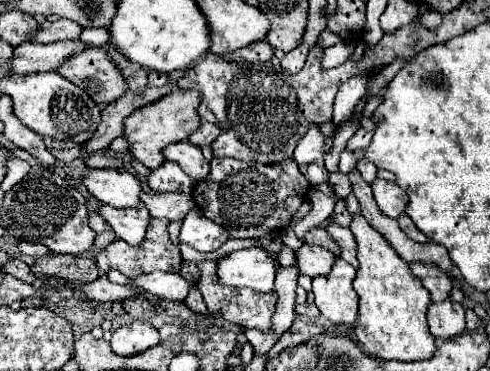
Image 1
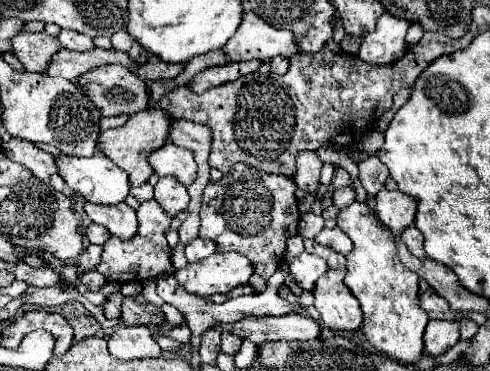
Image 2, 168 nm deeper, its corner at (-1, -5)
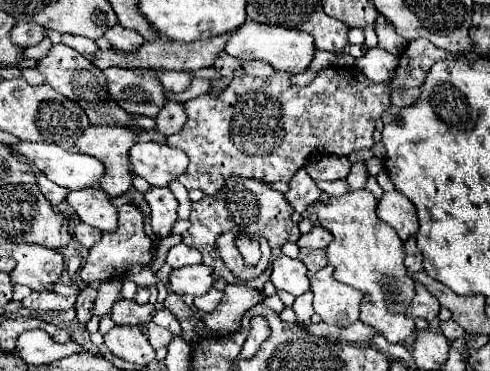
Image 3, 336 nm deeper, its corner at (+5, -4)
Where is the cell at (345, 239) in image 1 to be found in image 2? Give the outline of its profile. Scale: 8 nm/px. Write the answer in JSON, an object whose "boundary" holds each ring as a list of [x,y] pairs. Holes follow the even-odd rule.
{"boundary":[[[335,227],[335,229],[323,229],[323,231],[315,237],[315,241],[317,241],[319,245],[331,247],[333,251],[343,253],[343,255],[347,255],[347,251],[351,251],[351,239],[349,239],[339,227]]]}

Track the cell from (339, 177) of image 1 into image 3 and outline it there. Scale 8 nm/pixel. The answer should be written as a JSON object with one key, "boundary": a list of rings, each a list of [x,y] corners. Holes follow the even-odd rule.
{"boundary":[[[323,156],[317,164],[307,164],[307,172],[315,180],[345,180],[349,170],[351,162],[345,156]]]}

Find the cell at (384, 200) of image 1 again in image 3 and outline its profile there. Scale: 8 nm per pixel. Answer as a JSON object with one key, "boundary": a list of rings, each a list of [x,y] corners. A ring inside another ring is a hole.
{"boundary":[[[383,192],[381,200],[377,202],[377,216],[395,228],[401,240],[407,240],[417,232],[417,214],[413,202],[403,196],[401,192]]]}

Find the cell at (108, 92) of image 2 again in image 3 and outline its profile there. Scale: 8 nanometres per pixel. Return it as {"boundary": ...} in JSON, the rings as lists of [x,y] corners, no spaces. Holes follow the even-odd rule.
{"boundary":[[[107,68],[109,96],[123,106],[129,114],[143,114],[155,118],[161,106],[167,102],[163,96],[163,86],[145,70],[123,70]]]}

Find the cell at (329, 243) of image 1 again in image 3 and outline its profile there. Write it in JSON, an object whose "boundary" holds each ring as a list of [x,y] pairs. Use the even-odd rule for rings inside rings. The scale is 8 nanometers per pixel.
{"boundary":[[[301,248],[301,254],[299,254],[301,262],[307,266],[309,270],[309,276],[313,276],[315,272],[319,272],[323,266],[329,264],[327,256],[325,256],[325,250],[311,250],[311,248]]]}

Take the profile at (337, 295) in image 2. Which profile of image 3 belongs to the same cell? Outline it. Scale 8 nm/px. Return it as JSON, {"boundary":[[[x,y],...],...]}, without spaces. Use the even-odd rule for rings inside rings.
{"boundary":[[[325,266],[311,278],[313,308],[323,322],[335,326],[351,326],[359,320],[361,294],[333,278],[333,266]]]}

